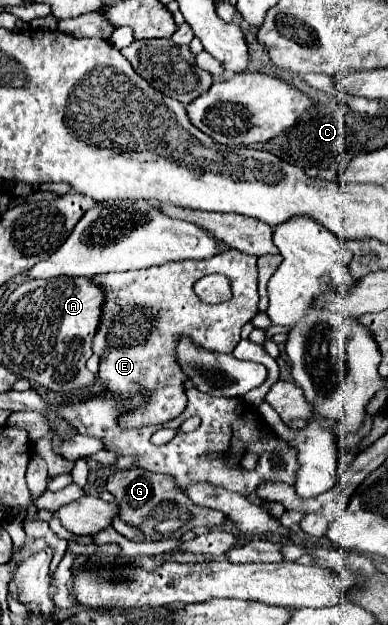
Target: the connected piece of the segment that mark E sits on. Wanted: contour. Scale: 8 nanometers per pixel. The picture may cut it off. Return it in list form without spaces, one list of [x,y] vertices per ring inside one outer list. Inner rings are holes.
[[[236,249],[206,261],[178,261],[152,269],[106,273],[96,275],[92,281],[104,291],[102,319],[92,343],[92,351],[100,355],[98,377],[104,389],[122,401],[146,393],[146,401],[140,407],[120,413],[118,427],[122,429],[166,423],[184,411],[184,381],[188,375],[182,373],[176,357],[176,345],[182,337],[192,339],[204,351],[232,353],[240,341],[242,327],[258,315],[257,257]],[[210,273],[224,273],[230,279],[230,301],[206,305],[198,299],[192,285]]]

